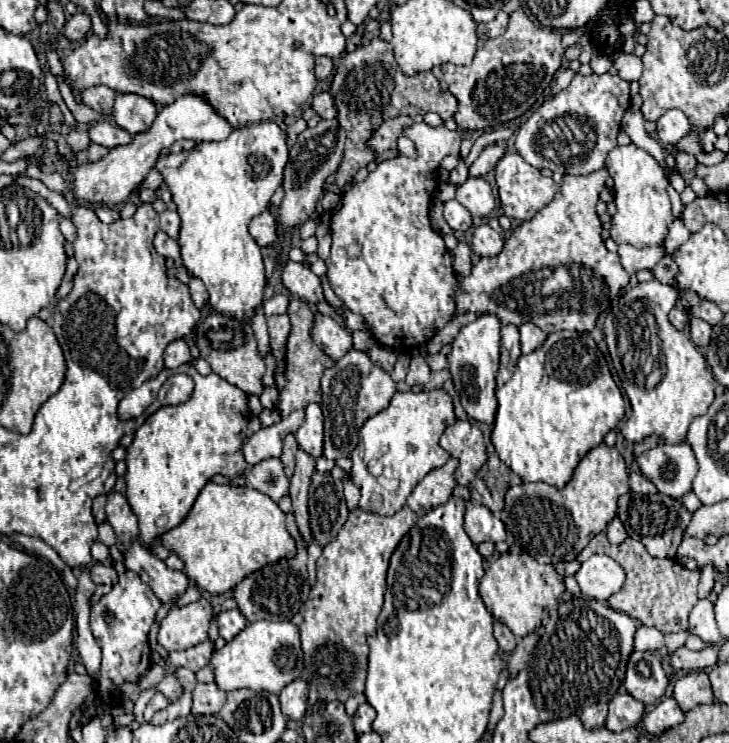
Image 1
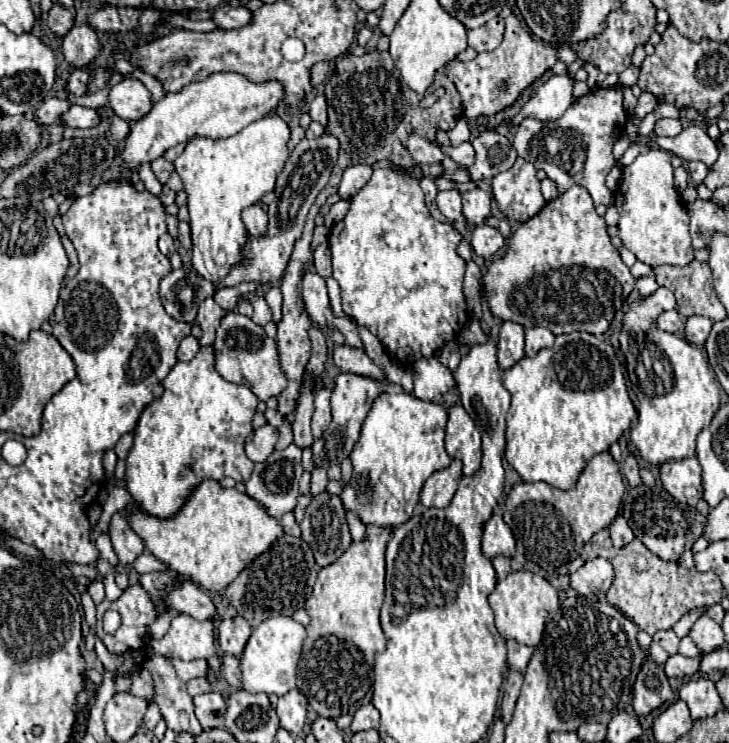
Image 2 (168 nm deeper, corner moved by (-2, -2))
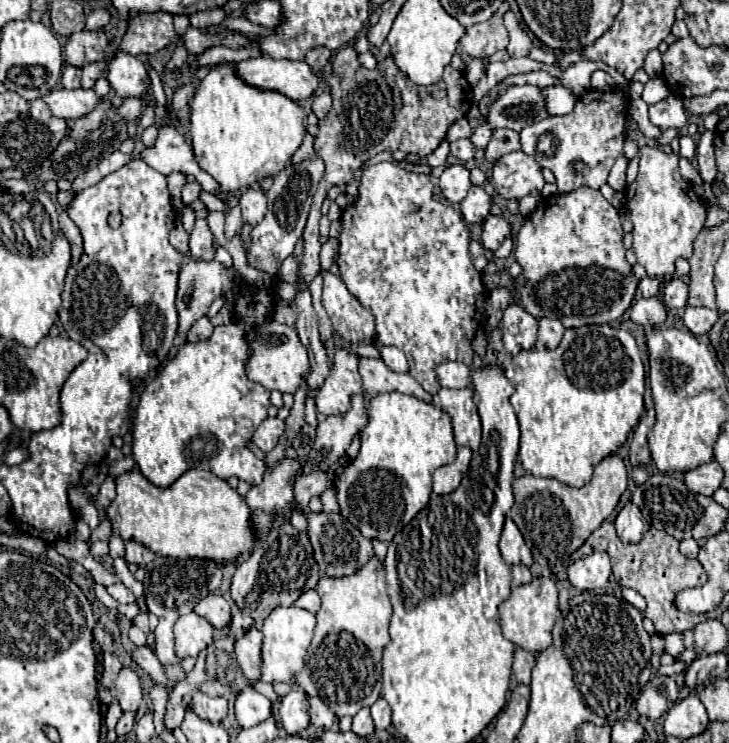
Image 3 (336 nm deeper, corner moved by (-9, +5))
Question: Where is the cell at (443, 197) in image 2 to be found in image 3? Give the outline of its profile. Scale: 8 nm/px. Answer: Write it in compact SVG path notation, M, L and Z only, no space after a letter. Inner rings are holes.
M451 163L439 177L441 193L449 203L461 203L465 199L471 181L469 181L469 169L463 163Z

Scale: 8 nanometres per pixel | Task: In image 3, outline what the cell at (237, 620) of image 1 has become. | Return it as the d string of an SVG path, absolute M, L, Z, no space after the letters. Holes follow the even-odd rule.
M257 627L249 629L245 637L235 643L235 653L245 679L249 685L255 685L261 679L261 631Z

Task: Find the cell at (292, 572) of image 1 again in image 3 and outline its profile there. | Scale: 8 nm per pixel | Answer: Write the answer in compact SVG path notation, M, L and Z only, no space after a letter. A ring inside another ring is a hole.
M289 521L279 527L273 527L265 537L265 543L253 551L253 555L237 565L231 583L231 597L237 607L253 617L257 623L269 617L275 607L289 607L297 601L297 597L309 589L313 589L319 581L319 567L313 559L313 549L309 537L293 529Z

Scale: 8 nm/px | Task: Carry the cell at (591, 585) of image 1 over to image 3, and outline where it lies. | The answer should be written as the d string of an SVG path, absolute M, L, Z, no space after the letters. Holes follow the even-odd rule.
M593 553L569 565L567 579L577 591L601 589L611 577L611 563L607 553Z

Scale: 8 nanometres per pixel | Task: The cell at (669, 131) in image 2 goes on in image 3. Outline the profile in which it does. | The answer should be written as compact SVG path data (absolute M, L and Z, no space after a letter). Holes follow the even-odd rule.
M669 95L667 99L651 105L649 117L651 117L651 123L657 125L659 129L669 129L669 127L683 129L687 125L681 97L675 97L675 95Z

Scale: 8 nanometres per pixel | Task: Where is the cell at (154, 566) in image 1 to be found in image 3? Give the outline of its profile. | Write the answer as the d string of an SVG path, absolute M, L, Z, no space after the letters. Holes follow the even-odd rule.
M207 595L197 603L195 613L203 619L207 619L215 629L223 629L231 623L231 607L221 595Z

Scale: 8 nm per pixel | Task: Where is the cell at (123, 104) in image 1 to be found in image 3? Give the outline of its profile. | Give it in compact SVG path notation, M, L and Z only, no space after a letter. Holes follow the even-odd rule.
M117 51L107 63L107 81L119 97L143 97L151 79L139 57Z

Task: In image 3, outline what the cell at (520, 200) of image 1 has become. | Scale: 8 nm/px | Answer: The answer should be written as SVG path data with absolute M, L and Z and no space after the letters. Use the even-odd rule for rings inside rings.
M513 151L493 163L491 183L503 199L523 199L531 191L541 191L545 181L541 167L523 151Z

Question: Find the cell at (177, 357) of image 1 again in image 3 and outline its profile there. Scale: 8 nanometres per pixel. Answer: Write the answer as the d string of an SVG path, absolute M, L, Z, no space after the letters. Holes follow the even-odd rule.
M201 317L193 323L193 327L189 329L189 335L187 335L187 341L189 343L197 343L201 339L207 339L209 335L213 333L213 325L209 321L209 317Z

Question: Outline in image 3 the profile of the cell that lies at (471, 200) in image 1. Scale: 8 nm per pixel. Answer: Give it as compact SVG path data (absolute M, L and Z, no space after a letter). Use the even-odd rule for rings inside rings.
M471 187L467 197L461 201L461 215L465 223L469 225L483 223L489 215L489 205L491 205L491 197L485 193L485 189Z

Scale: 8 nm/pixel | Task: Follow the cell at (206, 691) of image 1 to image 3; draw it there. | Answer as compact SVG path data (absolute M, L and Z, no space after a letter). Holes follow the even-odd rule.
M197 691L193 695L193 701L191 701L191 711L201 717L201 719L207 719L211 723L221 723L227 715L227 699L223 697L207 697L205 693Z

